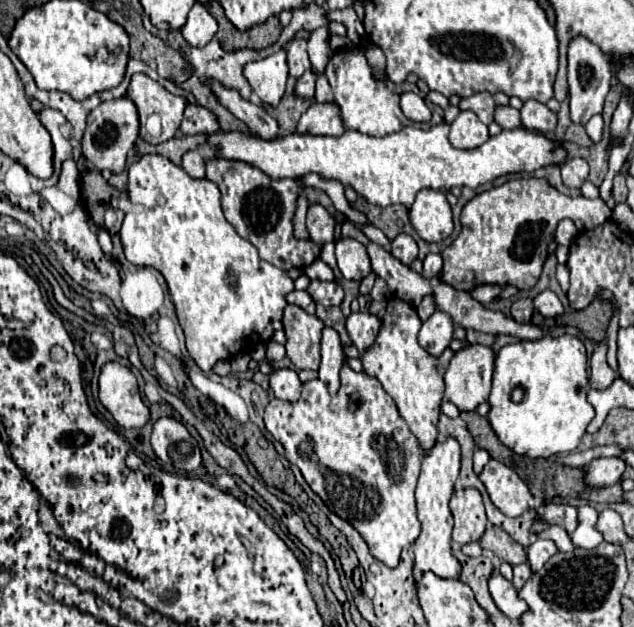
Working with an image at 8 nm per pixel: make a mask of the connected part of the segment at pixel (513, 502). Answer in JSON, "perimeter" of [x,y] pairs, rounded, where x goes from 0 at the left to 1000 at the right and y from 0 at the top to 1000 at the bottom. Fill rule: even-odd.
{"perimeter":[[[773,734],[757,753],[776,804],[798,823],[820,823],[839,807],[839,788],[820,759],[785,734]]]}

